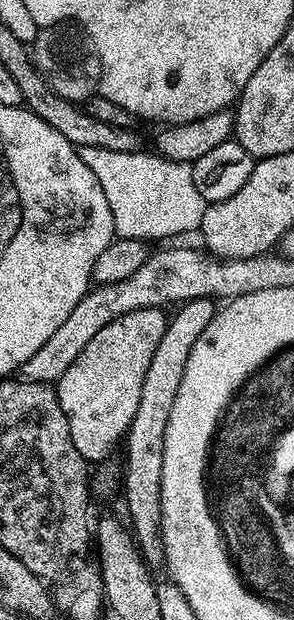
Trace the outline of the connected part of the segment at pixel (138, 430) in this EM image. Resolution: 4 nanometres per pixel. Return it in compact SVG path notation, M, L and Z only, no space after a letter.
M208 297L183 302L173 312L175 315L169 318L167 329L159 340L150 366L146 369L146 376L142 381L141 398L138 399L138 411L134 413L131 426L125 434L126 459L122 493L124 489L124 499L131 519L129 519L130 527L137 540L137 548L141 557L154 569L164 565L164 543L160 533L161 475L166 424L170 419L170 412L173 411L178 389L182 385L190 351L193 350L198 336L202 335L202 331L210 325L210 320L217 312L215 300Z

